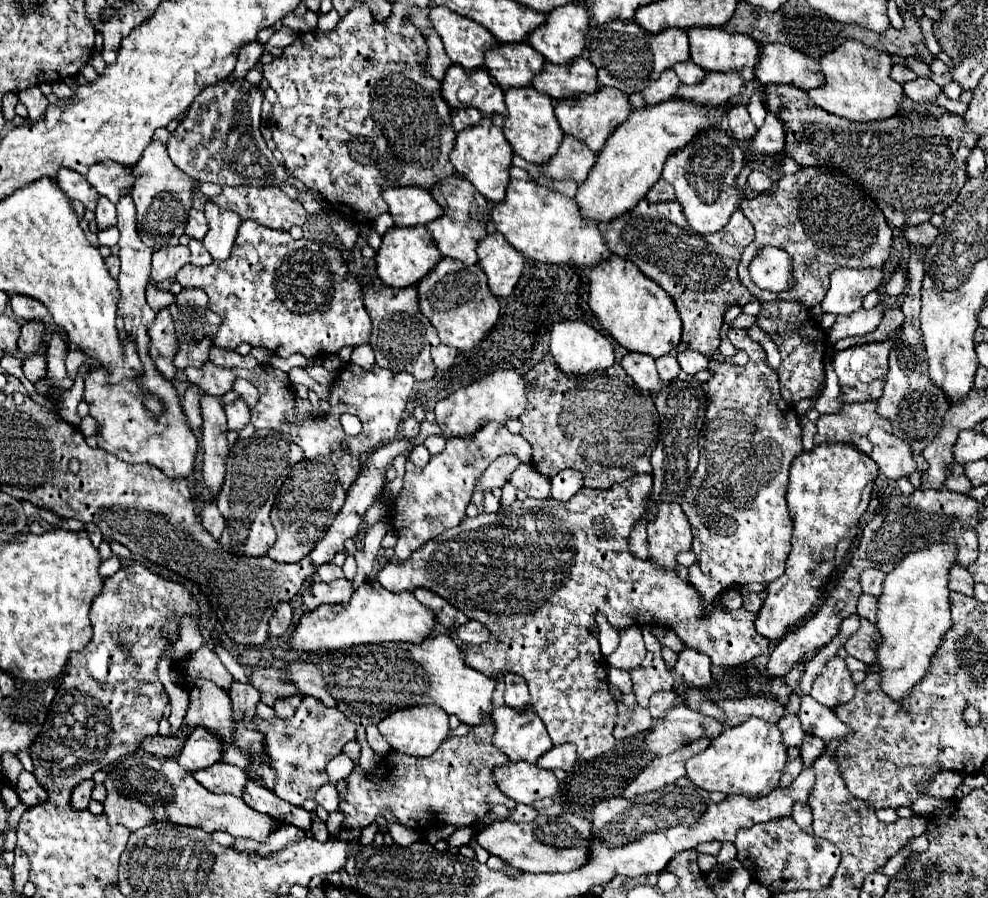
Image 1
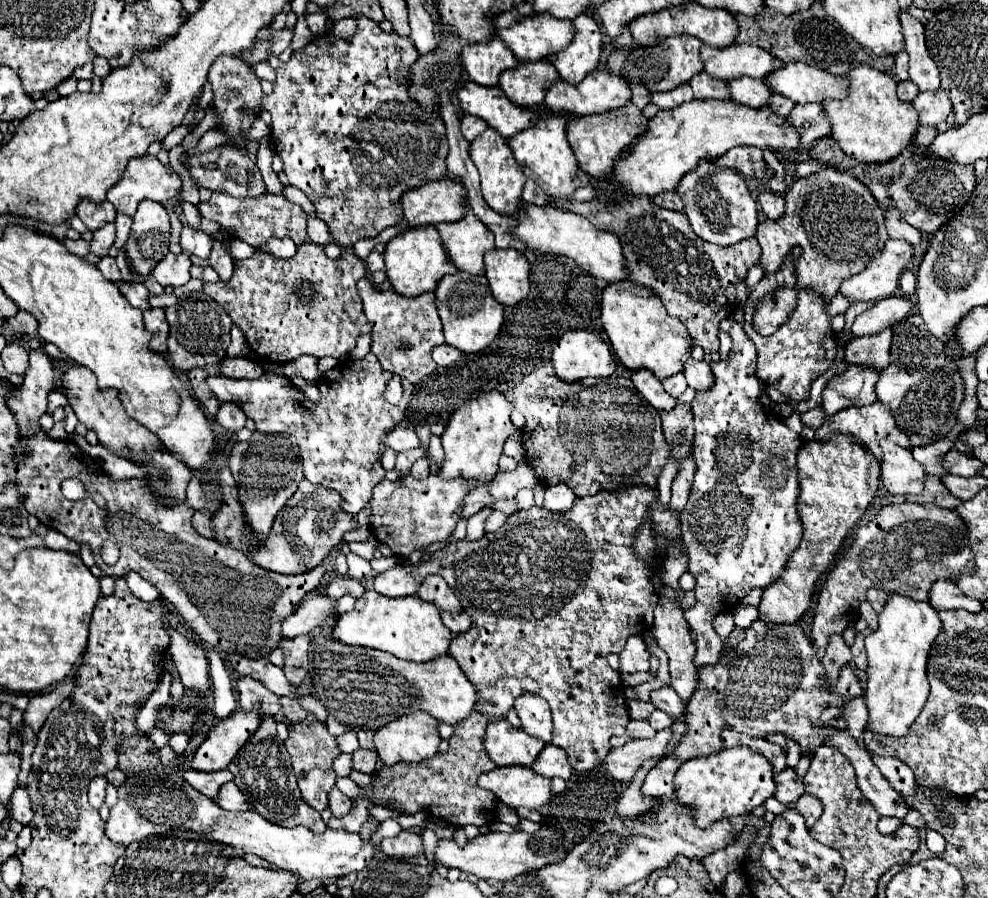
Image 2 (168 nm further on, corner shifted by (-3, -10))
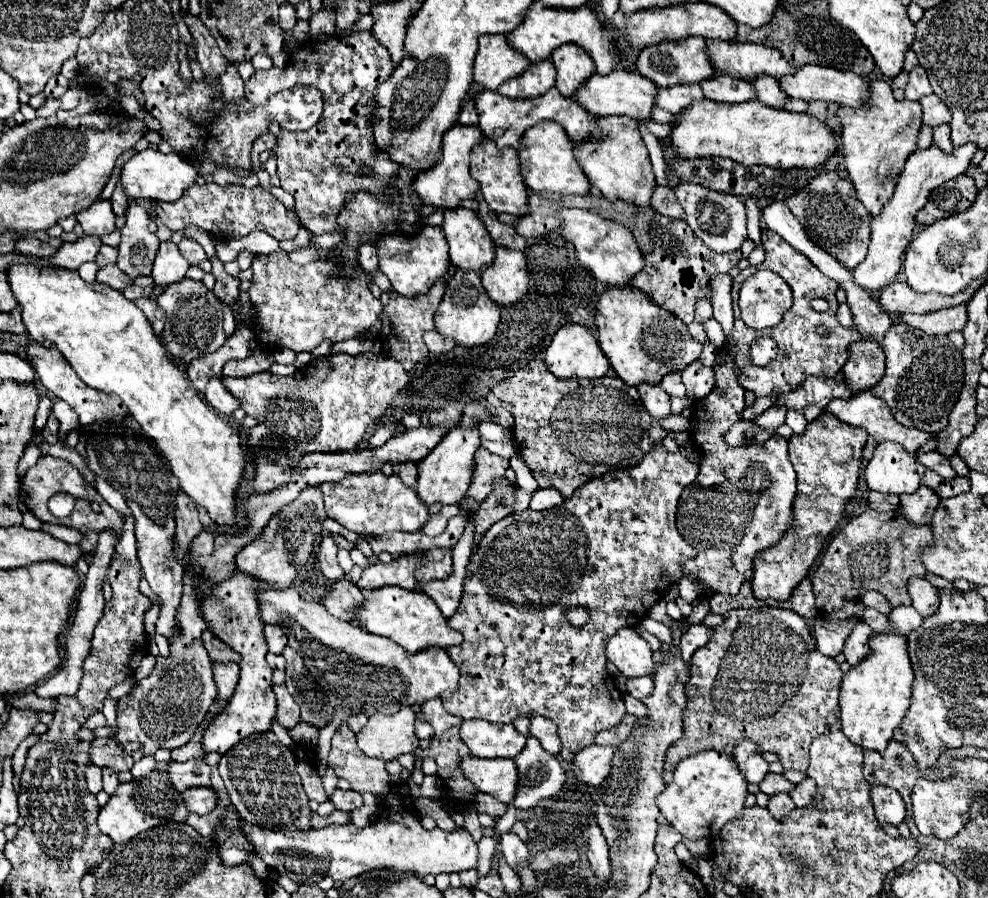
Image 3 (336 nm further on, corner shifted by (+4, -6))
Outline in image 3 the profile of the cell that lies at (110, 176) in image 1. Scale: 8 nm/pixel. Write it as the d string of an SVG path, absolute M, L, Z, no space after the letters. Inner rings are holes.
M146 148L134 154L124 166L120 174L120 184L130 200L178 200L182 192L194 182L196 170L194 166L178 154L162 154L160 150Z

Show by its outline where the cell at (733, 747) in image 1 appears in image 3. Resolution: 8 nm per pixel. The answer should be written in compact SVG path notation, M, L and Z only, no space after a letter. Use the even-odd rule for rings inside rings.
M704 750L678 762L674 780L658 796L658 808L672 824L672 828L682 836L690 840L712 838L726 822L742 816L744 800L748 796L746 786L746 776L740 772L732 756L718 754L716 750Z

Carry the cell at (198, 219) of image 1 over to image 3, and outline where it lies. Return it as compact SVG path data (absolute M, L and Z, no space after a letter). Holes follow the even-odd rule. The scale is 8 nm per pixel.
M184 238L184 240L178 244L178 248L180 248L180 254L182 254L192 266L196 266L196 264L200 264L200 262L206 260L204 248L202 248L198 242L194 242L194 240Z

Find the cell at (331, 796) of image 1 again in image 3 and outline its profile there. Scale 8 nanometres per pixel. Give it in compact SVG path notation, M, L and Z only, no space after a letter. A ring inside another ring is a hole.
M336 788L334 794L330 796L330 802L342 812L352 812L356 808L362 808L362 796L358 792L354 792L354 790L344 792L344 790Z

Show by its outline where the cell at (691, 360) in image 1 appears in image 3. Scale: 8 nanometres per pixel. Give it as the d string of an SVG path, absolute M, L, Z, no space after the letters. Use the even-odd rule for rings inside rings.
M694 360L682 370L682 382L686 384L692 400L702 400L714 388L714 370L704 366L700 360Z

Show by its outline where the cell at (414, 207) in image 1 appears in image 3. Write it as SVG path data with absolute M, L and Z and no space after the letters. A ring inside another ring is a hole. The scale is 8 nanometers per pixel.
M456 124L452 126L444 138L442 138L442 152L440 152L440 160L424 170L418 172L412 188L418 196L418 200L424 206L434 206L434 208L458 208L462 204L462 200L470 200L474 198L476 190L478 190L478 182L470 176L470 150L474 144L478 144L478 140L482 140L482 130L480 128L470 128L470 126L462 126Z

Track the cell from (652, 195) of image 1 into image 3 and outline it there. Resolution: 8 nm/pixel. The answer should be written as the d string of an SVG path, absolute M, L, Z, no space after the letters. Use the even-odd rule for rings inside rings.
M656 186L650 202L652 202L652 208L658 210L660 214L670 216L670 218L682 218L682 206L678 204L678 200L674 196L674 190Z

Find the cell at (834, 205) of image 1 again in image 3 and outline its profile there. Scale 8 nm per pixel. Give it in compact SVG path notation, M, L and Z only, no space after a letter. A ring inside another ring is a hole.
M834 170L820 172L806 186L794 190L786 198L786 206L800 220L810 240L814 240L816 246L820 246L824 252L834 256L844 268L852 270L858 266L858 262L866 258L872 216L870 212L866 212L866 208L858 200L854 184L842 178L838 172Z

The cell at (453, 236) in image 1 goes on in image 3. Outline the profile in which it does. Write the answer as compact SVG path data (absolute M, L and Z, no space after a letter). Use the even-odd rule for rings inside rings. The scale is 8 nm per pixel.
M454 208L444 212L442 232L450 246L450 262L458 270L482 272L494 260L494 242L474 210Z

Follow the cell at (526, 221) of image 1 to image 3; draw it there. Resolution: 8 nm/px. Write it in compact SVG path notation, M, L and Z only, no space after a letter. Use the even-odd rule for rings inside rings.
M560 208L562 218L562 238L574 244L574 252L578 256L578 264L586 268L598 282L606 286L628 286L630 278L642 270L642 254L638 244L624 226L606 220L588 210L568 210Z

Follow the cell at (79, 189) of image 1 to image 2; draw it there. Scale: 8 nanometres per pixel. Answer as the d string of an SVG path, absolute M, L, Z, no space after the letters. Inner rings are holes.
M107 200L101 202L101 204L89 204L89 202L81 202L77 206L77 216L83 220L83 224L87 226L87 230L95 232L97 228L101 228L103 224L107 222L113 222L115 220L115 208L113 204L109 204Z

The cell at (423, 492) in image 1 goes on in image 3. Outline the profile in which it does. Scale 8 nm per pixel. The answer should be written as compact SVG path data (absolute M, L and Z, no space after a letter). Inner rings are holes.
M382 472L354 474L342 478L340 482L320 484L320 490L324 494L324 506L328 518L364 536L380 536L396 530L418 532L430 518L428 506L422 504L414 488L404 486L404 482L396 474L392 476L384 476Z

